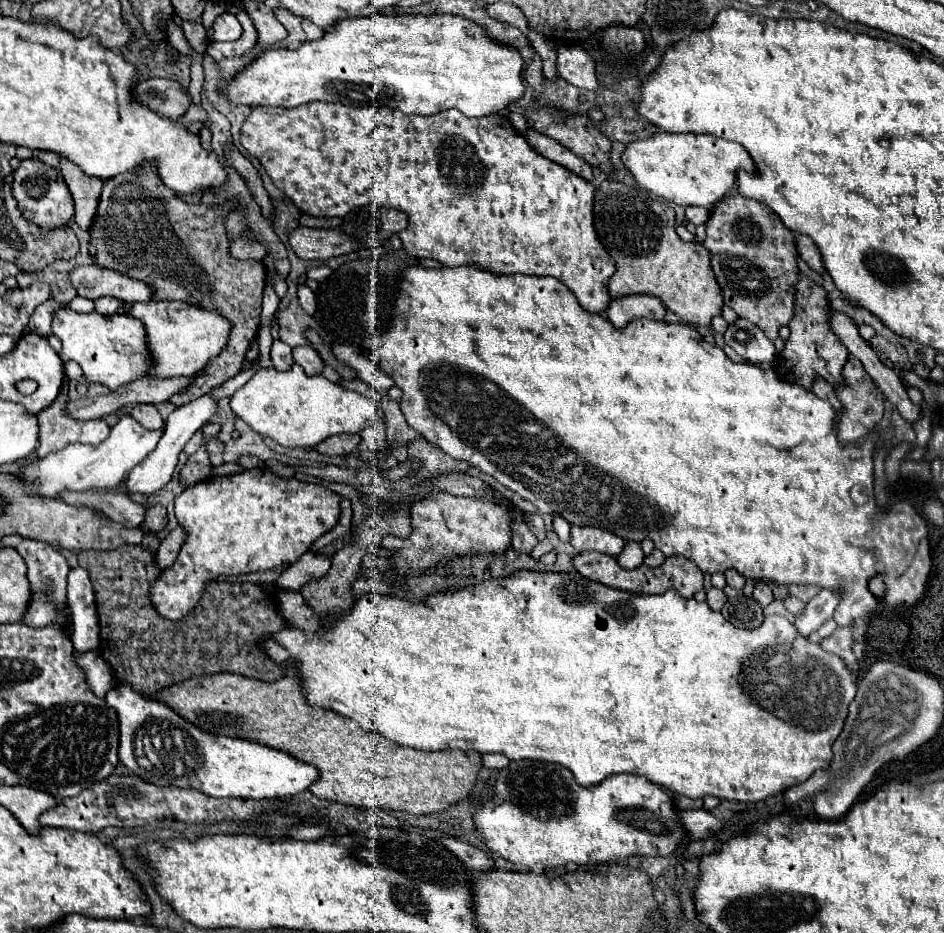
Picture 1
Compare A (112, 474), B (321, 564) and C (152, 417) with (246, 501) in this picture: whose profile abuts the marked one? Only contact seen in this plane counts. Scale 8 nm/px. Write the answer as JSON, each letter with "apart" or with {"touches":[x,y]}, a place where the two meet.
{"A":"apart","B":{"touches":[296,560]},"C":"apart"}

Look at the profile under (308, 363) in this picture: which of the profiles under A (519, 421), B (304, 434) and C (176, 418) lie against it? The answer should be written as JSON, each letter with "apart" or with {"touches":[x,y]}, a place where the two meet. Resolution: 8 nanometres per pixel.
{"A":"apart","B":{"touches":[305,371]},"C":"apart"}

